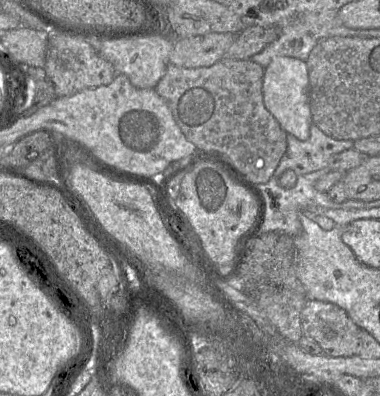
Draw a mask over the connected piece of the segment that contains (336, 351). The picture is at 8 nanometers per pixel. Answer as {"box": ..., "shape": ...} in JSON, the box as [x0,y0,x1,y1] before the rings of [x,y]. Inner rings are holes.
{"box":[301,299,361,357],"shape":[[[307,299],[301,311],[303,336],[315,340],[331,357],[356,355],[361,328],[332,302]]]}

